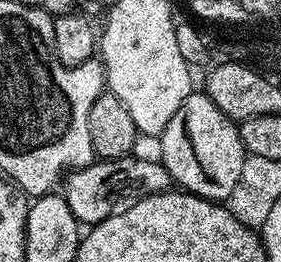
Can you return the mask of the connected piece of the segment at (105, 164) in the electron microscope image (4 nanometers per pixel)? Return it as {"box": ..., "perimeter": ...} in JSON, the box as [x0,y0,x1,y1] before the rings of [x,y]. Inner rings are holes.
{"box":[62,154,173,226],"perimeter":[[[133,154],[117,160],[97,159],[85,168],[67,173],[62,180],[62,195],[81,225],[91,226],[102,223],[107,216],[114,215],[135,200],[169,191],[173,184],[172,175],[159,159],[143,160],[139,154]]]}

